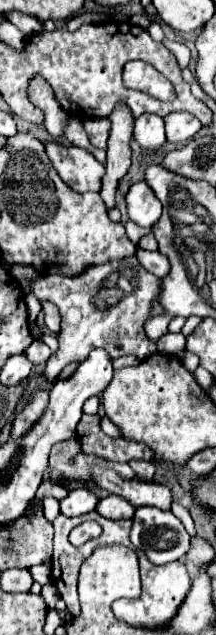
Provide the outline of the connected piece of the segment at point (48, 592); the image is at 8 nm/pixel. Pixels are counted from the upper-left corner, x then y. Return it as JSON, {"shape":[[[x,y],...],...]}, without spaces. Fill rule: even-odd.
{"shape":[[[46,583],[46,585],[42,587],[42,597],[44,597],[48,609],[54,609],[54,603],[58,601],[58,591],[56,591],[56,587],[54,587],[52,583]]]}

